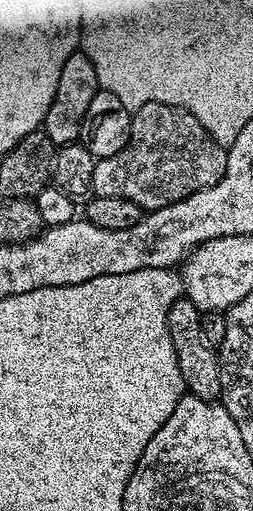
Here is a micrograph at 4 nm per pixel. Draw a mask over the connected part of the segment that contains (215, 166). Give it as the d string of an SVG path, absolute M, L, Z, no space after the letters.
M147 105L135 110L132 118L132 137L128 145L113 157L101 157L94 167L94 194L97 197L117 197L130 199L138 203L142 211L161 209L186 200L203 189L212 189L226 175L228 151L219 145L208 132L201 127L194 115L182 109L173 109L171 105Z

